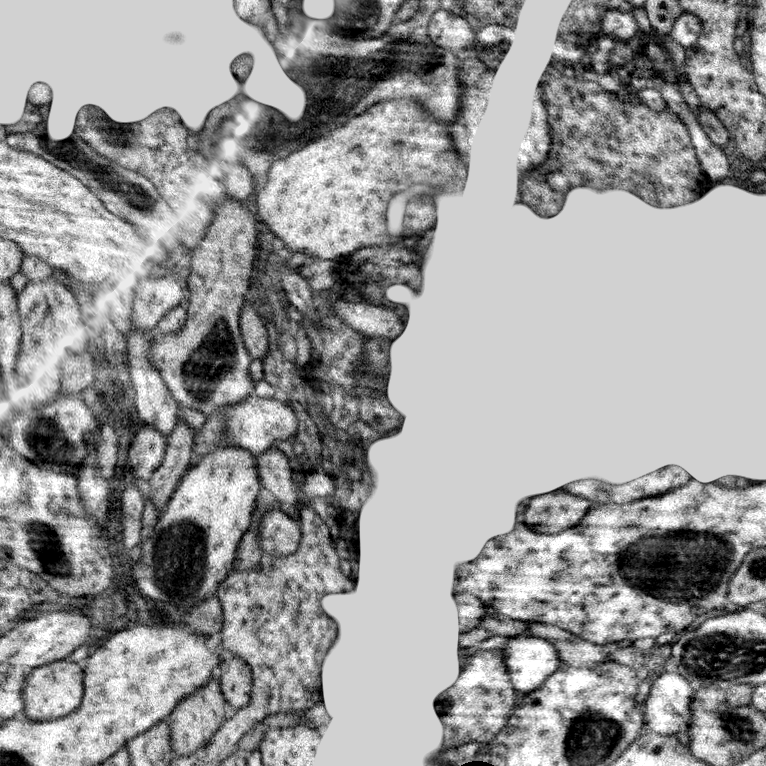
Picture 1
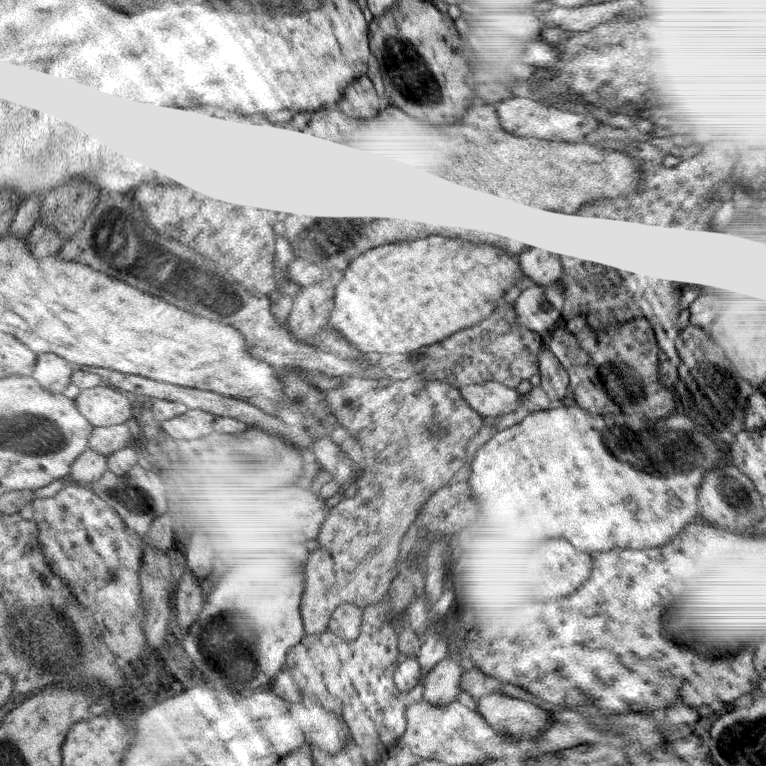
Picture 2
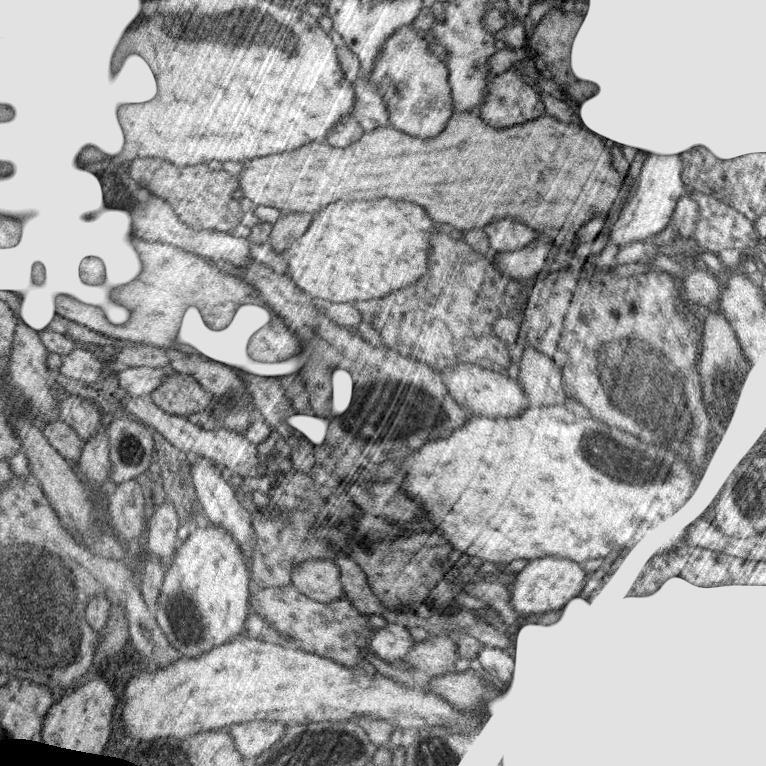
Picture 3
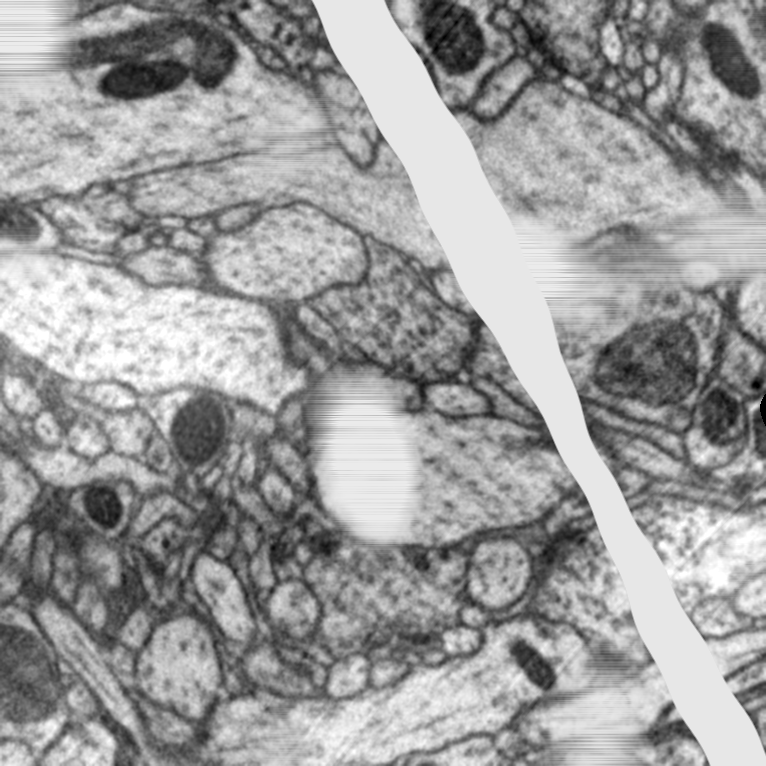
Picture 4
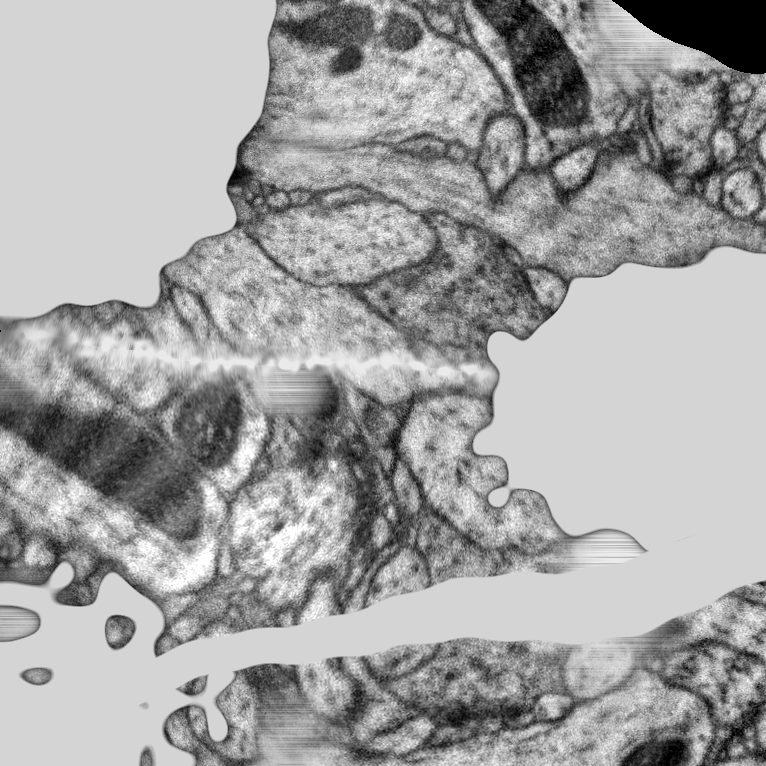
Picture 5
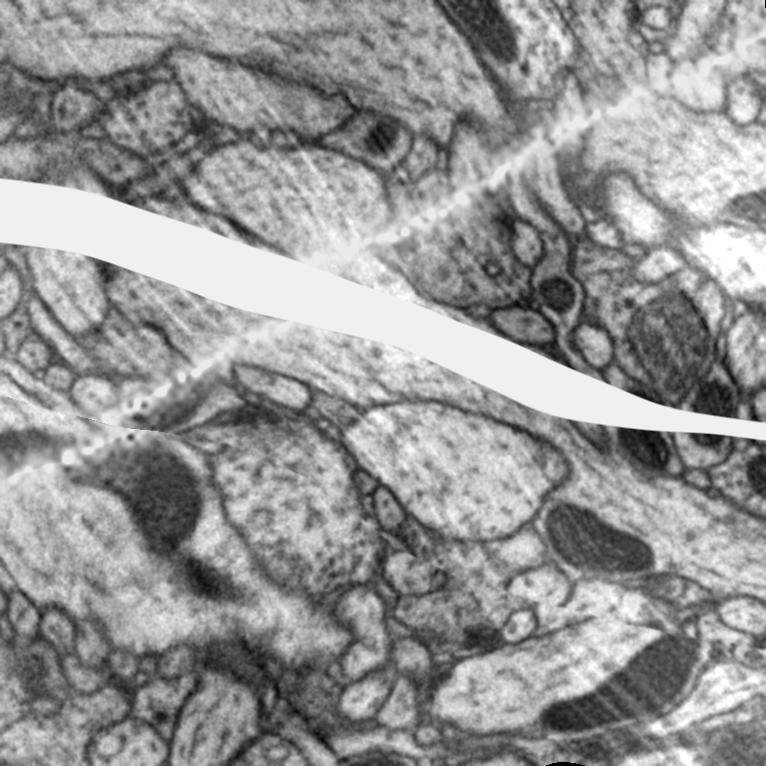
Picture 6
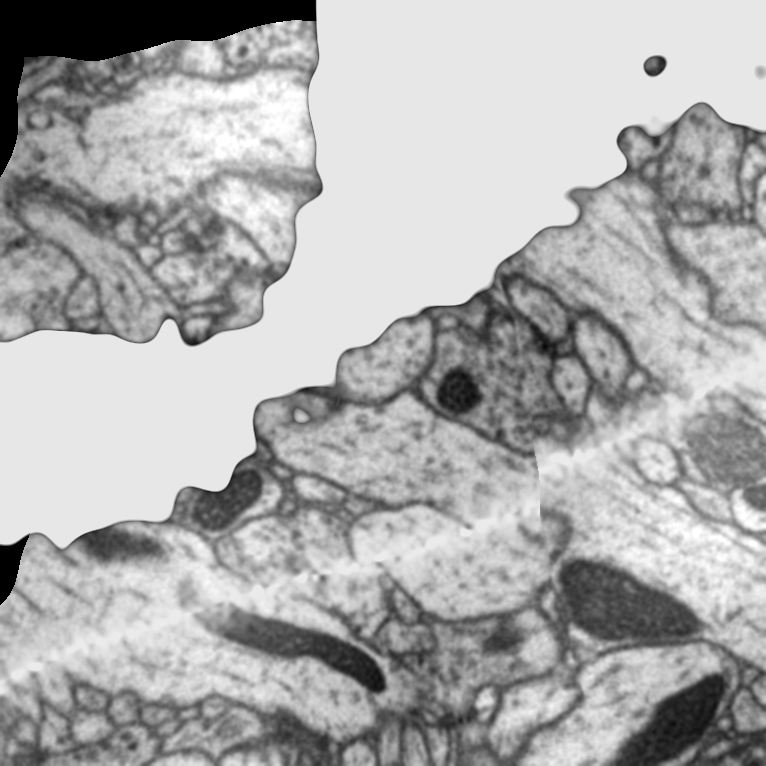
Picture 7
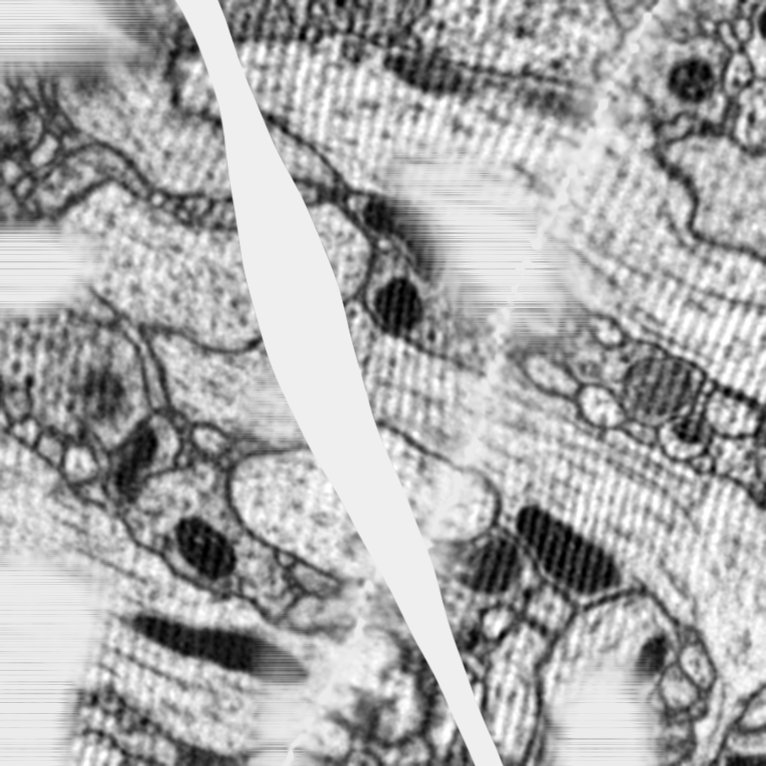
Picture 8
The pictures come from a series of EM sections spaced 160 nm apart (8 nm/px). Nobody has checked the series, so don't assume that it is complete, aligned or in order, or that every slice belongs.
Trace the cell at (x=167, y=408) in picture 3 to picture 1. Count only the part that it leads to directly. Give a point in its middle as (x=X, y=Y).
(x=208, y=364)

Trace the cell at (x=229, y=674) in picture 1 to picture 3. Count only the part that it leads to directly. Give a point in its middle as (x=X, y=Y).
(x=254, y=738)

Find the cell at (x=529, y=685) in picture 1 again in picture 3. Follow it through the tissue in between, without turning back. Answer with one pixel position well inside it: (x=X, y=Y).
(x=498, y=663)

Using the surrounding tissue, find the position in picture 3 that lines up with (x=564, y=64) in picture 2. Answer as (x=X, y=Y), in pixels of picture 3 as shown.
(x=524, y=47)

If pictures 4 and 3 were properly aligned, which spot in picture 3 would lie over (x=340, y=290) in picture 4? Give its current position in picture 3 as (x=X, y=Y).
(x=386, y=282)

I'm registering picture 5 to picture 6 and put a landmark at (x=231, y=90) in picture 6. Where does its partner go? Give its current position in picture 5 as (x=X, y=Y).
(x=264, y=144)

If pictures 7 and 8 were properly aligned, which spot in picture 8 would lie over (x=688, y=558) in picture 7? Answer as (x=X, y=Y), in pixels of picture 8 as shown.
(x=623, y=502)

